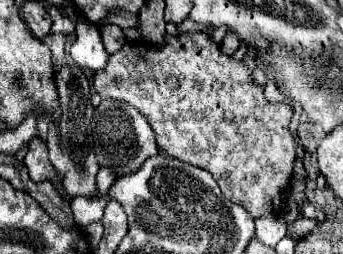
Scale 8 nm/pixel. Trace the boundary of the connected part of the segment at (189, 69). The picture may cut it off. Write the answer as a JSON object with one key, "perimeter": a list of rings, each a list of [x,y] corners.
{"perimeter":[[[193,32],[193,34],[179,34],[177,38],[173,36],[167,36],[167,44],[165,46],[149,46],[149,44],[125,44],[119,52],[115,52],[107,66],[103,70],[97,70],[95,72],[95,90],[101,94],[101,96],[111,96],[115,100],[123,100],[131,106],[135,106],[149,122],[149,126],[153,128],[155,132],[155,140],[157,140],[157,146],[173,156],[173,158],[179,158],[179,160],[185,160],[193,166],[201,166],[205,170],[209,170],[213,174],[213,178],[217,180],[221,192],[233,200],[235,204],[241,204],[253,218],[257,216],[263,216],[267,212],[281,212],[283,210],[283,204],[281,204],[281,194],[283,194],[283,188],[289,186],[291,182],[291,176],[293,176],[293,160],[297,156],[297,142],[293,138],[293,134],[289,132],[289,122],[291,122],[291,116],[293,116],[293,110],[289,104],[271,104],[267,98],[265,98],[265,92],[263,92],[263,86],[255,82],[253,78],[253,72],[241,62],[241,60],[233,60],[231,56],[225,56],[221,54],[221,48],[215,40],[211,40],[207,34],[203,32]]]}

